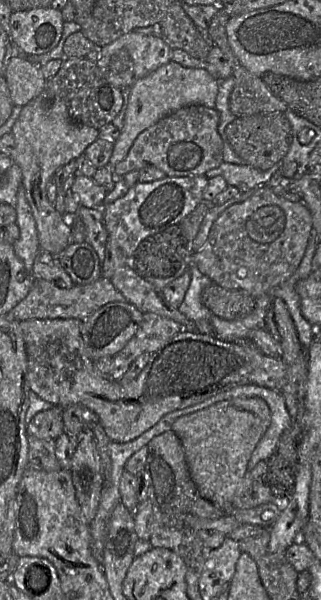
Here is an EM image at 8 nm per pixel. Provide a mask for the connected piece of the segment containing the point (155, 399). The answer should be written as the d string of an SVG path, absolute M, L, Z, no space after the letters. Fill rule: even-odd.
M43 319L19 322L22 330L27 361L28 384L32 392L54 406L81 405L91 412L113 442L132 441L154 426L164 415L198 404L230 388L251 384L252 360L246 348L237 343L220 340L213 335L194 330L183 330L151 353L146 366L132 381L121 384L119 380L99 375L84 351L81 338L81 321L78 319Z

